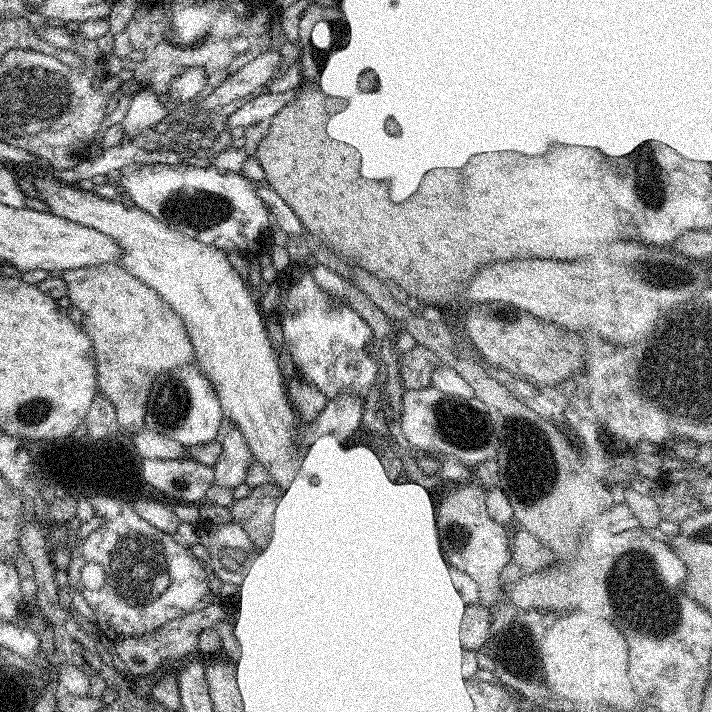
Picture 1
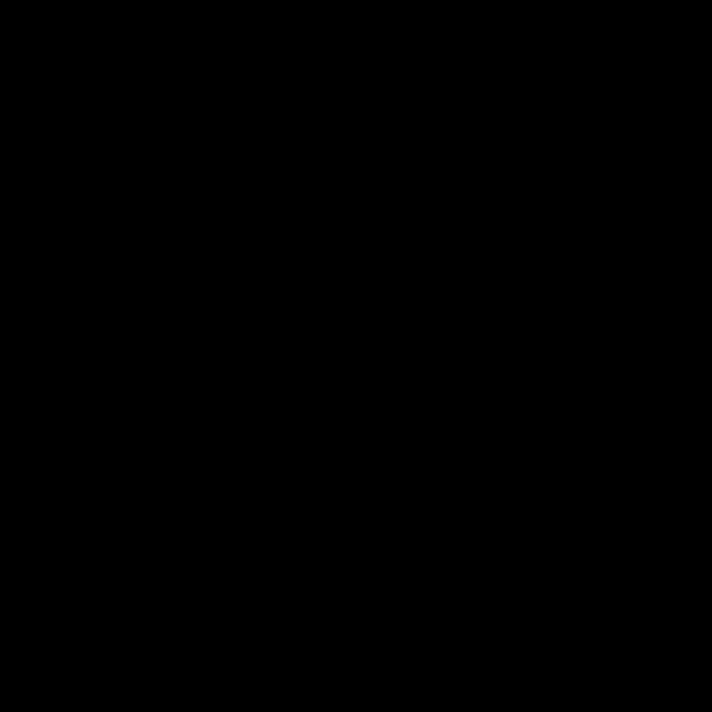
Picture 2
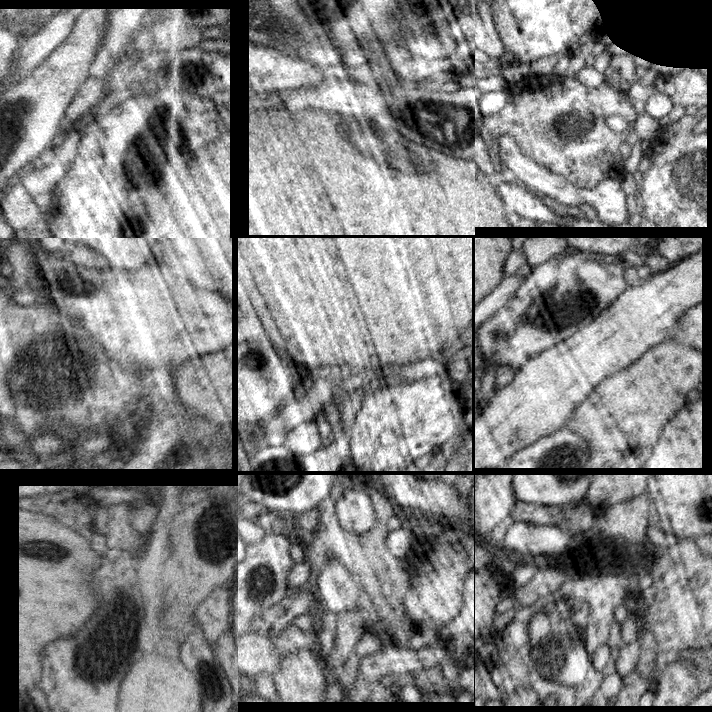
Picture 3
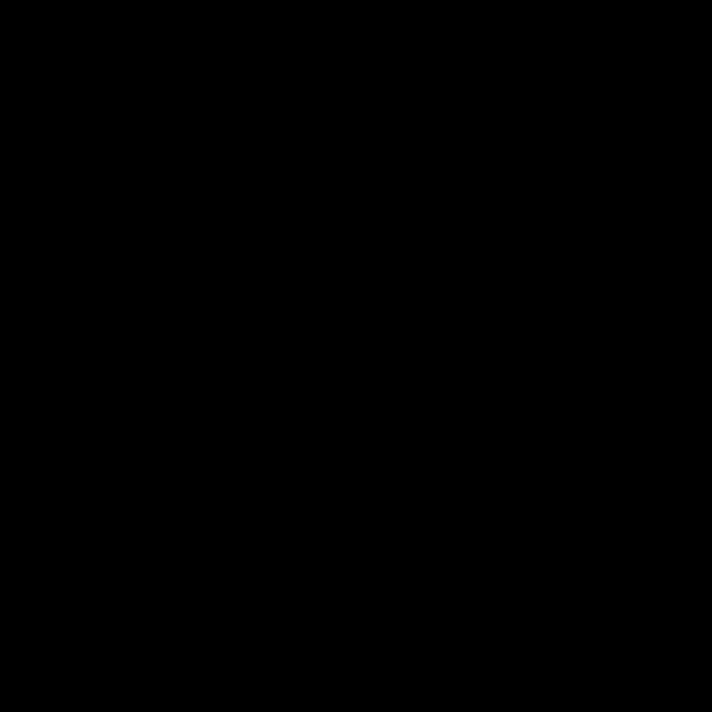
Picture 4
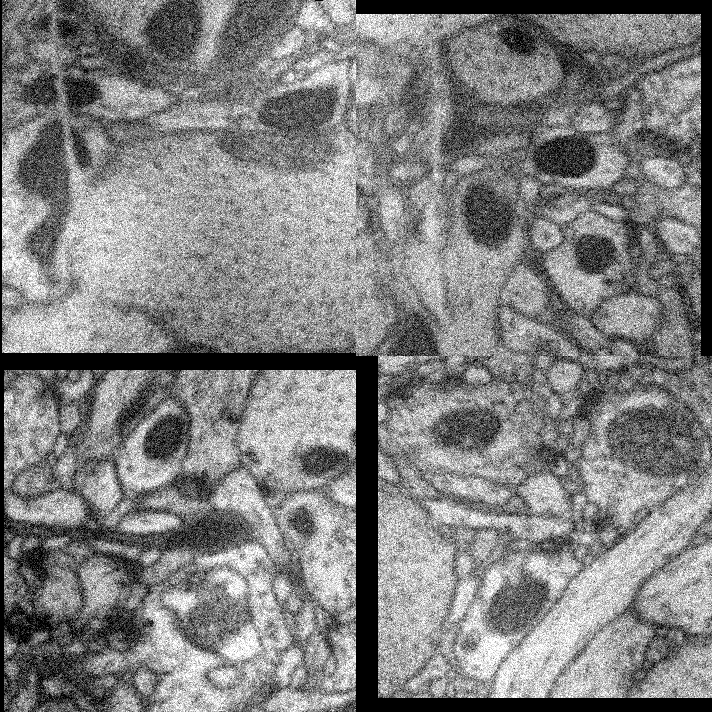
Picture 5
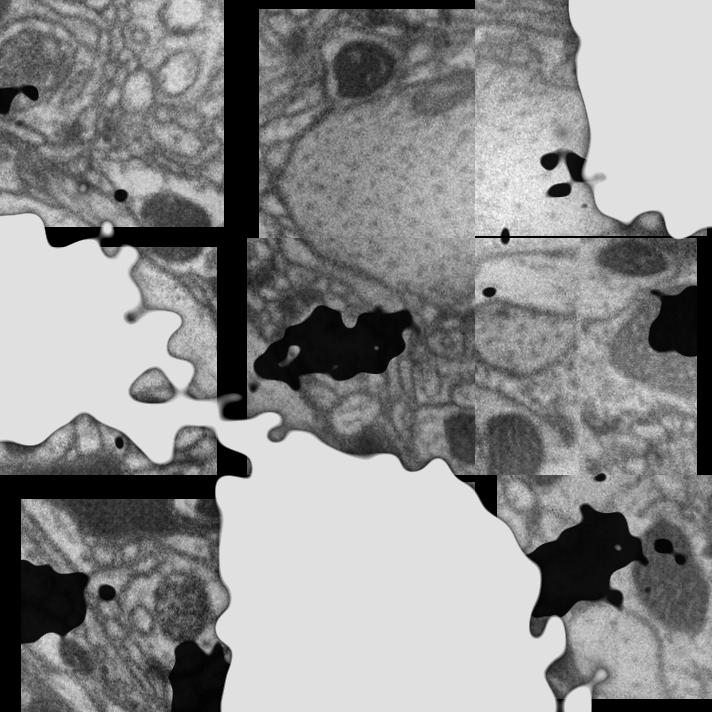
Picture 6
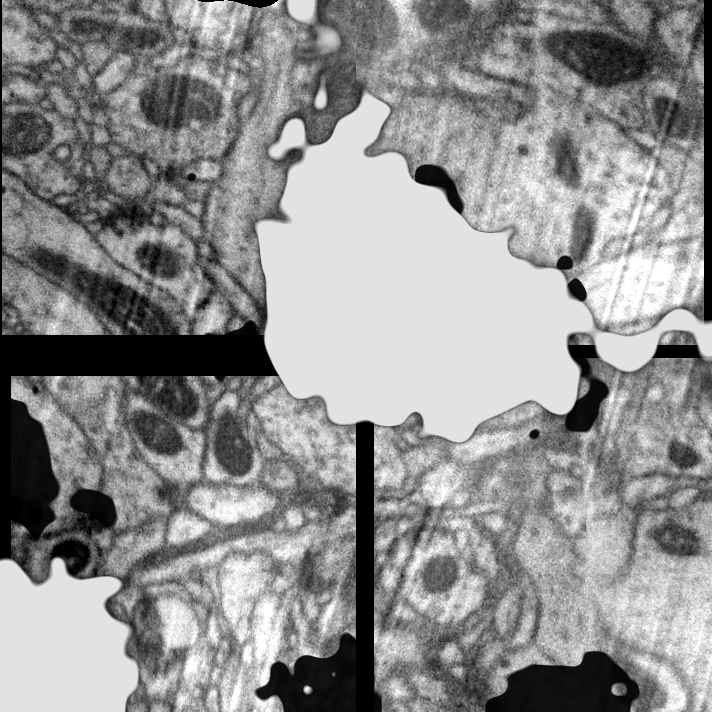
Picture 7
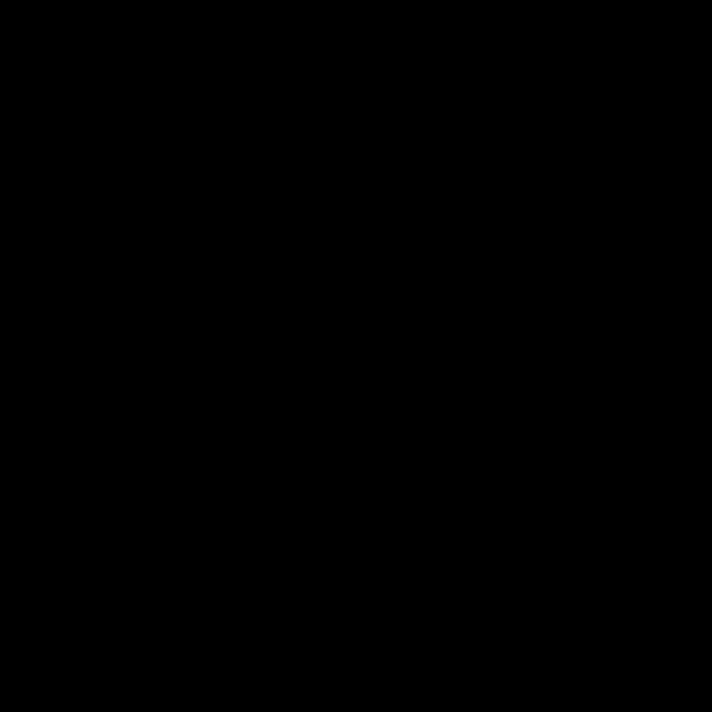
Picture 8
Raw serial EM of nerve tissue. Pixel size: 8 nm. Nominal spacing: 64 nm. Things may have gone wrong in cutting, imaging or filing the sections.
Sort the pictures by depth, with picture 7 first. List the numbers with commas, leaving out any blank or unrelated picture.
7, 5, 3, 1, 6

